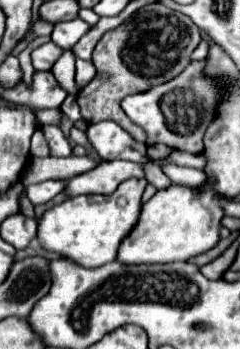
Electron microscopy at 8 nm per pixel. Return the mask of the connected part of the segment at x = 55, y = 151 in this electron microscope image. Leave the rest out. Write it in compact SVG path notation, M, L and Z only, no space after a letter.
M44 125L42 131L44 131L44 137L50 145L50 155L52 157L70 157L72 155L70 141L64 137L64 133L56 125Z

